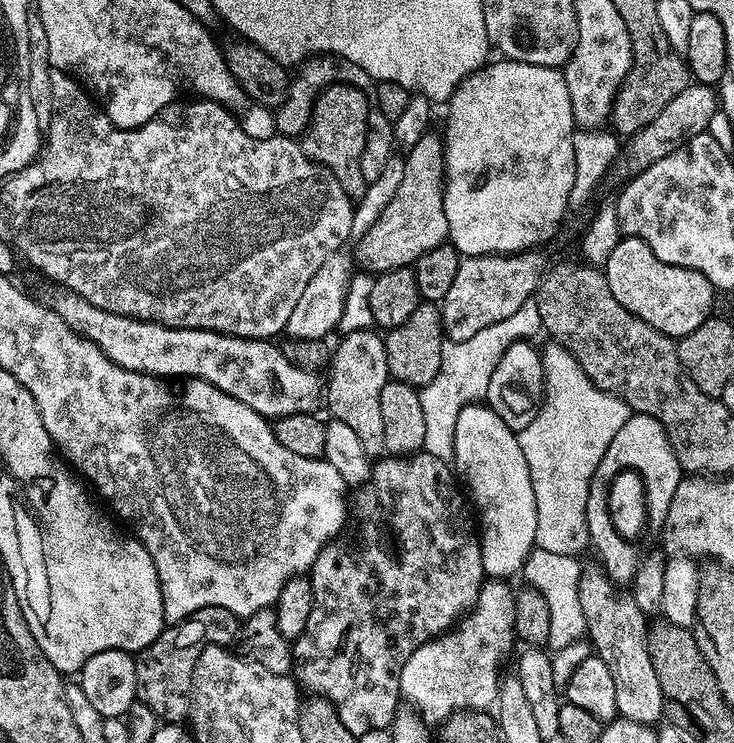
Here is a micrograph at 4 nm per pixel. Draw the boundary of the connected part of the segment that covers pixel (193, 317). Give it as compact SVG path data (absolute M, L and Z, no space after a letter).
M52 70L50 90L52 117L42 140L42 151L31 164L2 184L4 208L8 211L7 231L19 255L23 259L25 256L42 275L49 276L56 286L86 298L86 302L107 312L133 316L135 320L149 320L167 328L225 332L228 336L243 336L246 340L272 340L279 332L283 333L310 278L314 278L326 258L345 247L344 243L349 242L352 235L354 202L346 190L342 190L338 178L334 178L328 168L315 164L295 139L279 134L261 140L252 138L237 113L235 116L231 107L216 100L192 98L189 104L173 102L142 126L118 128L97 105L97 109L92 105L93 97L69 73Z

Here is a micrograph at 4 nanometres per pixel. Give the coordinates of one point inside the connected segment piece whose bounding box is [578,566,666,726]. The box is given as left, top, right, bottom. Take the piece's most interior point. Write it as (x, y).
(616, 630)

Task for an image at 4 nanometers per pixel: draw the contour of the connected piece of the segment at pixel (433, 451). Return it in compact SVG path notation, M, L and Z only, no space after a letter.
M535 299L522 302L510 318L486 326L465 340L449 343L444 349L440 372L430 383L419 389L422 415L426 418L426 442L424 448L431 456L448 458L454 450L454 432L458 416L467 404L480 402L488 395L490 378L506 350L518 340L528 340L541 331L540 315Z

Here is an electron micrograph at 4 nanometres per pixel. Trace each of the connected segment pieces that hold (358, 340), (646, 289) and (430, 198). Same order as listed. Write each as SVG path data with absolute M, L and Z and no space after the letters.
M363 328L357 332L347 333L344 341L334 348L334 355L330 360L330 369L332 368L332 377L326 380L326 404L332 411L331 415L337 420L346 422L358 434L362 441L362 450L370 458L376 458L384 452L384 435L382 434L382 405L378 403L378 398L382 398L382 386L386 386L390 379L388 370L388 355L384 349L384 336L379 331Z
M624 236L614 246L610 258L603 261L602 271L617 302L667 336L679 338L690 334L690 330L698 330L713 315L714 289L703 273L662 262L648 243L636 236Z
M429 130L422 134L422 138L407 149L404 162L405 174L398 192L354 249L359 267L372 274L415 265L422 254L445 243L450 236L450 222L444 209L444 141L441 133Z

